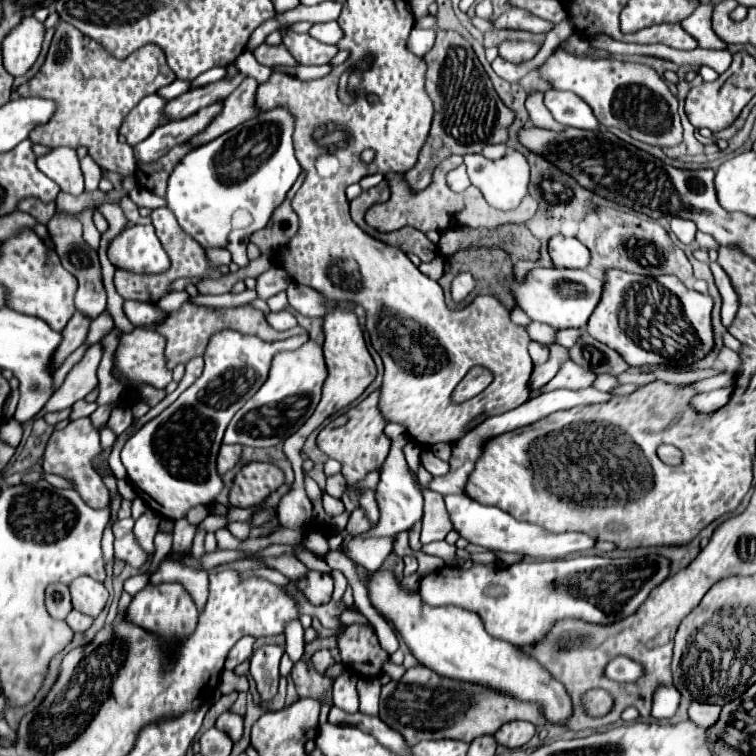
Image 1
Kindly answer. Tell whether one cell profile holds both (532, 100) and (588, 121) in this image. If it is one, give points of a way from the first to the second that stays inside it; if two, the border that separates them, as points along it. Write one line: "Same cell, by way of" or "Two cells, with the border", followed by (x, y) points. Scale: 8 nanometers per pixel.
Two cells, with the border (544, 94), (544, 102), (547, 106), (547, 109), (555, 118), (555, 121), (558, 121), (559, 123), (561, 123), (561, 125), (564, 125), (566, 128)

